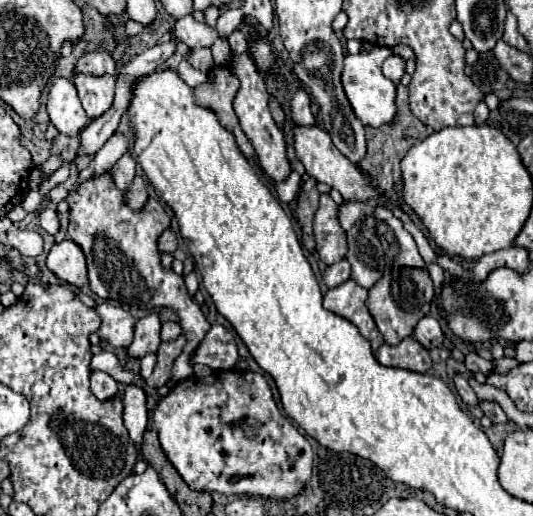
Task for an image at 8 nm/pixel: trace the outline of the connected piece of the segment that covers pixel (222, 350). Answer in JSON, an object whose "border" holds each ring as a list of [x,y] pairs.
{"border":[[[213,325],[195,353],[189,357],[189,363],[203,363],[211,369],[233,369],[233,365],[237,363],[237,347],[233,335],[225,327]]]}

